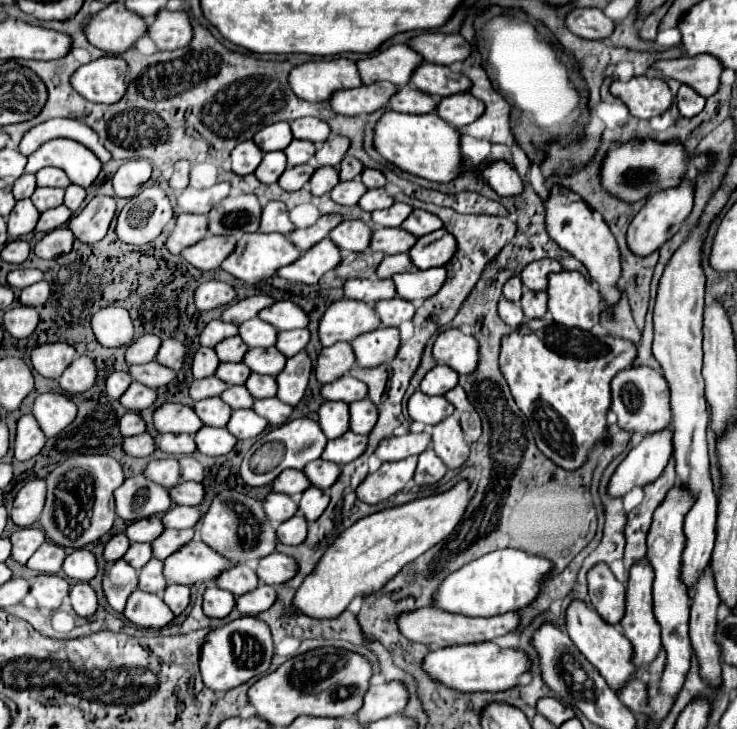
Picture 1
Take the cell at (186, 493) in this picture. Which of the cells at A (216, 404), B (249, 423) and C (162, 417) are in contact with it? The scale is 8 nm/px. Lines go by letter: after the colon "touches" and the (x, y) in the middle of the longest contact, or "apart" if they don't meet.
A: apart
B: apart
C: apart

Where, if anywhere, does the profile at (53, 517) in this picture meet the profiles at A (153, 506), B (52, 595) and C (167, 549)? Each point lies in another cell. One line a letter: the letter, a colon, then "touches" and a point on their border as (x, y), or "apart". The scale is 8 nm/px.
A: touches (114, 496)
B: apart
C: apart

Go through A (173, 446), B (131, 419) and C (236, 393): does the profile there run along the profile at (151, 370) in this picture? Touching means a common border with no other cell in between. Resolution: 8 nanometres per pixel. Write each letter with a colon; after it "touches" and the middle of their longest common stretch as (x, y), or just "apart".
A: apart
B: apart
C: apart

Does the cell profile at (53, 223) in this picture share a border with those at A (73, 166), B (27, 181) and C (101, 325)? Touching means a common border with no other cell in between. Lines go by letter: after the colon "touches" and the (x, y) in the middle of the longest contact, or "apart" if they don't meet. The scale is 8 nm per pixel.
A: apart
B: apart
C: apart

